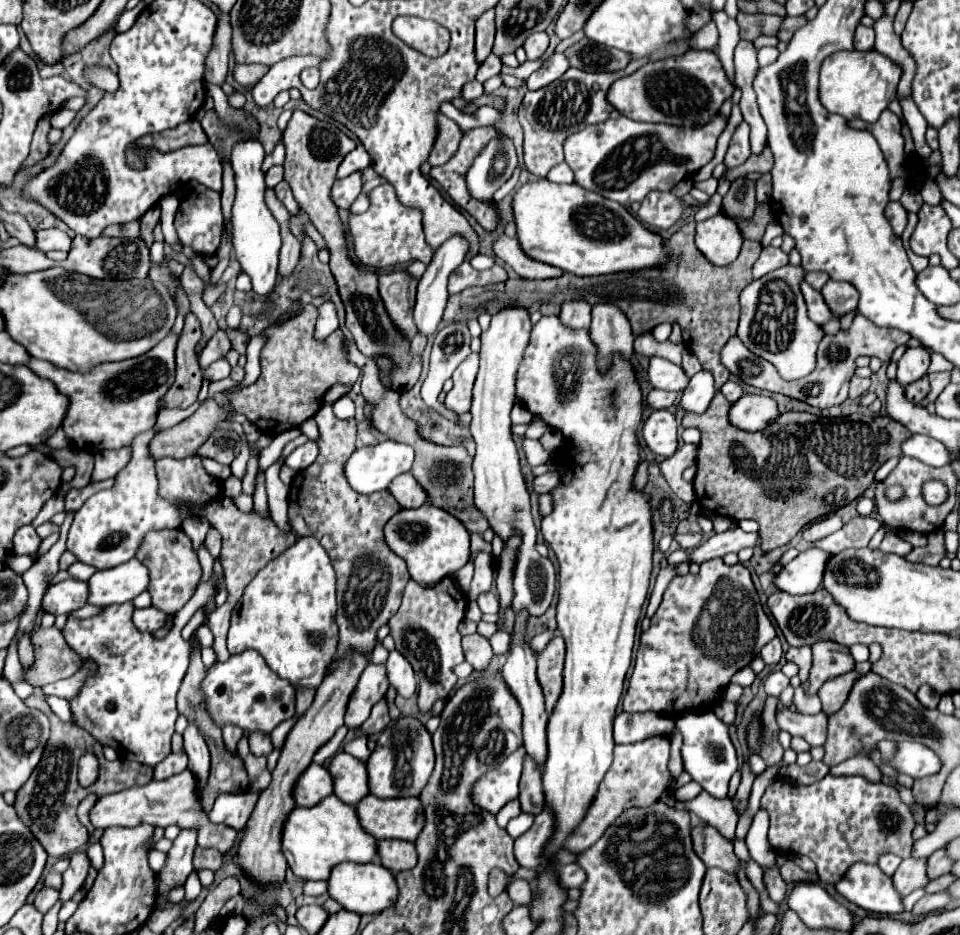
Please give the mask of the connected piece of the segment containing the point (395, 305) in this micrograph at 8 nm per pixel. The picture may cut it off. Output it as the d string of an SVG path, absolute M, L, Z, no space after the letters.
M393 270L379 276L379 296L389 312L393 326L411 342L417 334L413 324L413 304L417 280L407 270Z

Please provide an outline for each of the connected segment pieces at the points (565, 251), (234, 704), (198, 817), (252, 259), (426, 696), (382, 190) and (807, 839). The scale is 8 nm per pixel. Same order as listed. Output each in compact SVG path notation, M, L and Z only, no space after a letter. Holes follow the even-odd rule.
M549 180L529 182L515 194L513 212L521 248L531 258L575 276L661 268L661 264L669 260L665 240L657 232L645 228L625 206L577 184L555 184Z
M245 650L241 654L229 656L229 660L225 662L215 662L213 666L207 668L205 680L201 682L201 692L205 692L205 704L209 708L209 716L213 716L213 722L223 728L225 724L233 724L239 726L247 732L265 732L269 734L279 722L287 720L293 716L295 712L295 690L289 684L289 680L279 678L263 660L263 656L255 650Z
M189 770L179 772L167 780L151 780L145 786L135 786L129 790L121 790L117 794L107 794L97 800L97 804L89 812L89 820L93 828L111 828L111 826L137 826L137 824L151 824L151 826L169 826L177 824L179 828L197 828L199 838L197 844L203 848L217 848L219 852L227 852L235 842L235 828L225 824L211 824L207 814L201 810L201 804L195 794L195 778Z
M241 140L237 142L237 146L233 146L231 164L235 170L237 194L231 212L231 244L243 272L253 282L253 290L261 296L269 296L277 280L277 256L281 248L281 236L279 236L279 224L269 212L263 198L267 188L265 172L261 170L263 158L265 158L265 150L257 140Z
M445 577L435 586L421 586L413 580L405 586L403 602L397 614L389 620L389 636L395 640L395 650L401 652L415 674L419 676L419 702L423 710L429 710L438 699L446 699L457 684L453 668L465 660L461 650L459 622L465 618L465 596L457 588L452 577ZM433 686L433 688L423 688Z
M381 184L373 192L369 192L371 206L363 214L349 216L349 234L353 238L355 256L369 266L389 268L395 264L405 264L411 260L421 260L429 264L433 258L433 250L423 238L421 212L417 208L401 206L391 184Z
M827 774L823 780L797 786L783 778L775 780L761 798L761 808L769 814L769 842L775 850L783 854L803 854L809 856L817 864L817 874L821 882L837 882L853 862L877 864L877 856L881 852L895 852L901 858L909 858L913 846L913 828L915 816L907 804L901 802L895 788L885 786L881 782L871 782L863 776L831 776Z

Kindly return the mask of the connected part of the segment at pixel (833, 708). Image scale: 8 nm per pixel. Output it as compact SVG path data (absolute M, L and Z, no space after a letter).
M853 670L853 672L845 674L845 676L831 678L829 682L825 682L821 686L821 690L817 694L821 698L825 714L833 714L833 712L837 712L845 704L847 696L849 696L849 690L851 690L851 686L853 686L853 682L855 682L857 676L859 674Z

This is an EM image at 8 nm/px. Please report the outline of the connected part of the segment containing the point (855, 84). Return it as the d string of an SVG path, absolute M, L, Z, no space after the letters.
M853 50L853 52L835 52L825 58L819 78L819 98L821 104L833 112L841 114L847 120L861 118L865 122L875 122L879 114L895 100L895 88L901 80L901 68L893 60L881 56L877 50Z

